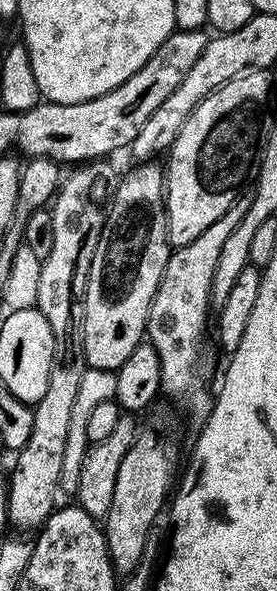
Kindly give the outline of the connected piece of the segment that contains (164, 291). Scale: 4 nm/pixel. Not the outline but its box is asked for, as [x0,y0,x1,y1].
[146,191,252,427]

